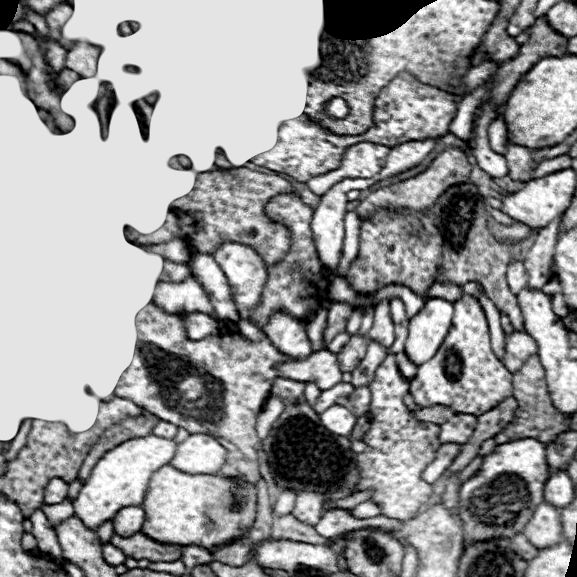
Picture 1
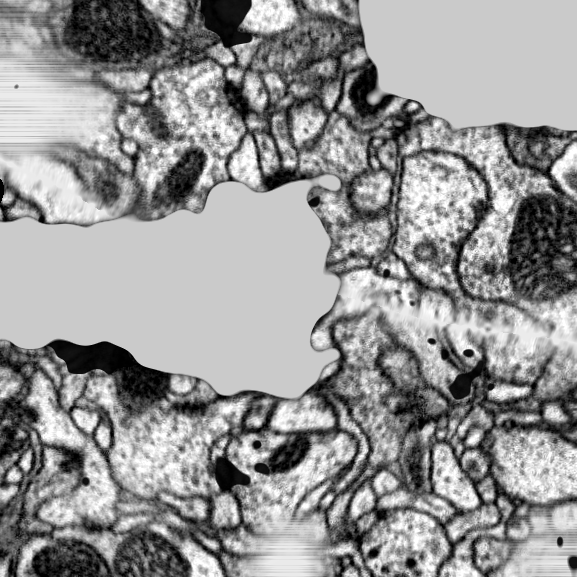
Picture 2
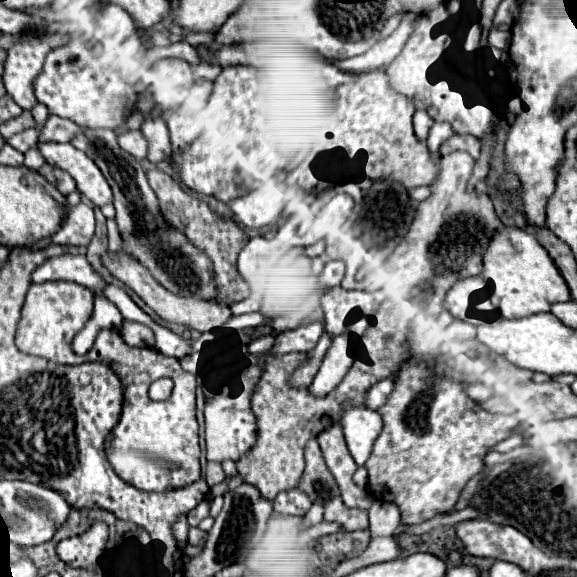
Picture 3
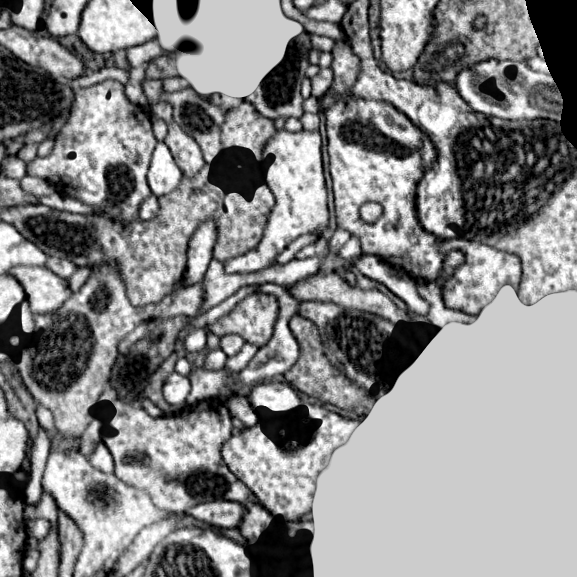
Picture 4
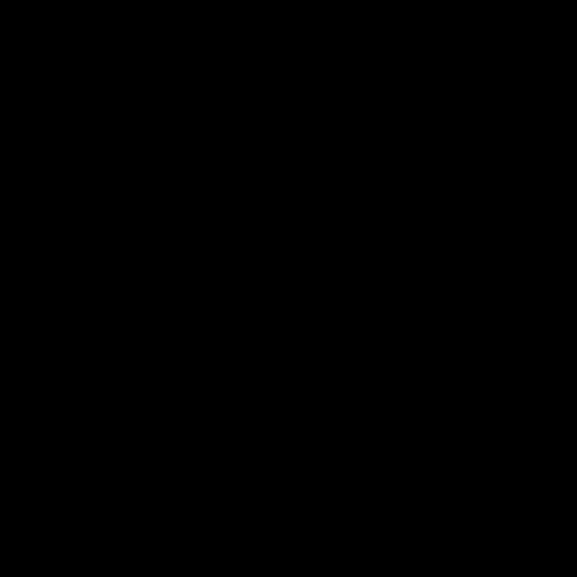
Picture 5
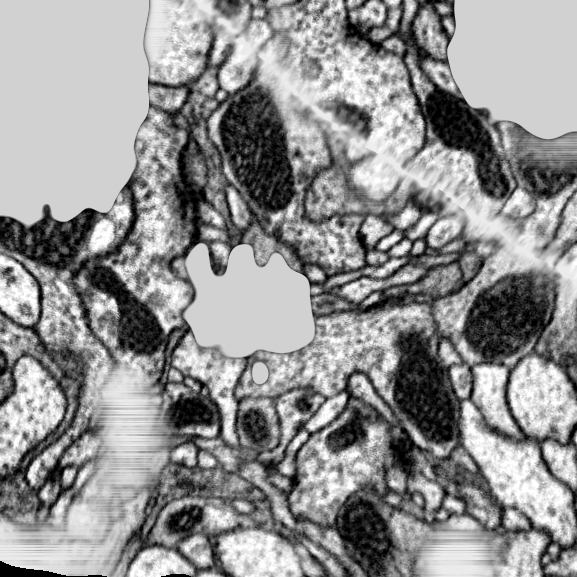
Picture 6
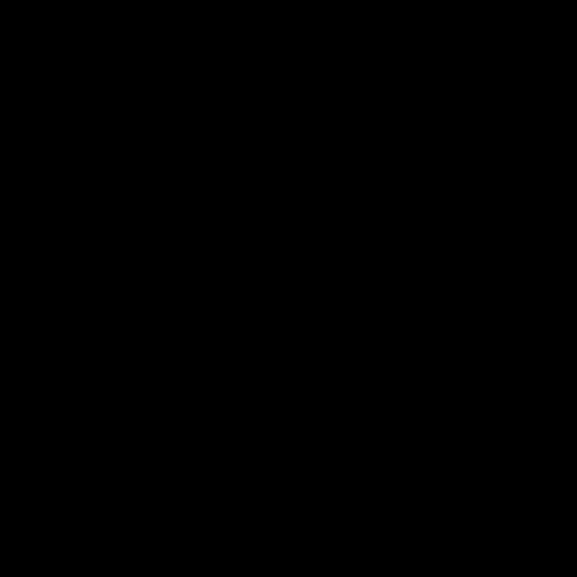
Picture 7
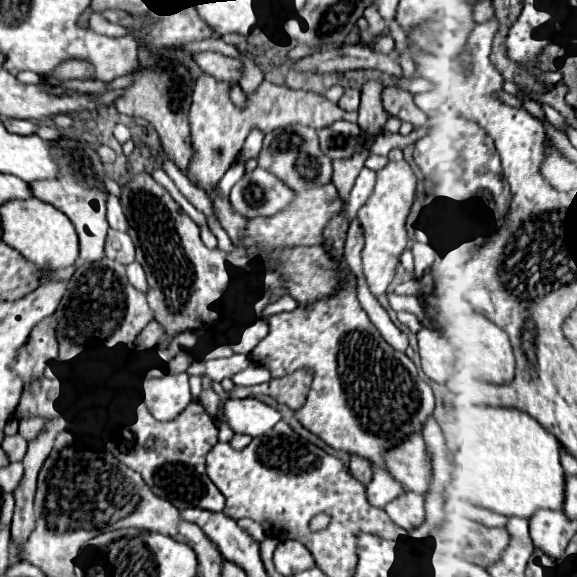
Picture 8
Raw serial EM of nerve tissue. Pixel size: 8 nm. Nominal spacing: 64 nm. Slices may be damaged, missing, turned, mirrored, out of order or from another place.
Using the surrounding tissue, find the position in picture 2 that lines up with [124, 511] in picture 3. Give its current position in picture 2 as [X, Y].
[492, 143]

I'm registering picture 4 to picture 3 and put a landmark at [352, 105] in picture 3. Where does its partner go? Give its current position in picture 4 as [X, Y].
[178, 484]

